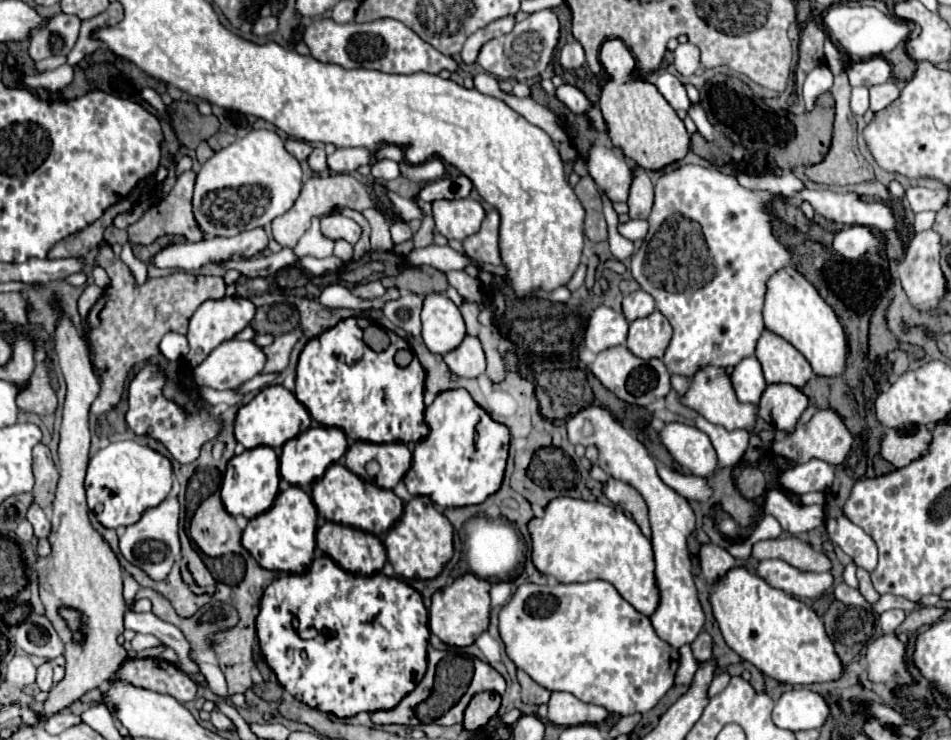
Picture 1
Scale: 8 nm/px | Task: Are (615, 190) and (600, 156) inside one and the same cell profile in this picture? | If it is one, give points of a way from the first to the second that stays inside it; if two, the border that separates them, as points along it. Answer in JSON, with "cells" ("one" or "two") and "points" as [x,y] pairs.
{"cells":"one","points":[[618,170]]}

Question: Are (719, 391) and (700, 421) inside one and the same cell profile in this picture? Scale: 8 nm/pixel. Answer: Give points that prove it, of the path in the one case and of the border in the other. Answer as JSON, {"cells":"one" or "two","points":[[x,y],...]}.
{"cells":"two","points":[[698,414],[703,415],[711,423],[722,425],[727,431],[747,431],[749,434],[748,446],[744,450],[742,460]]}

